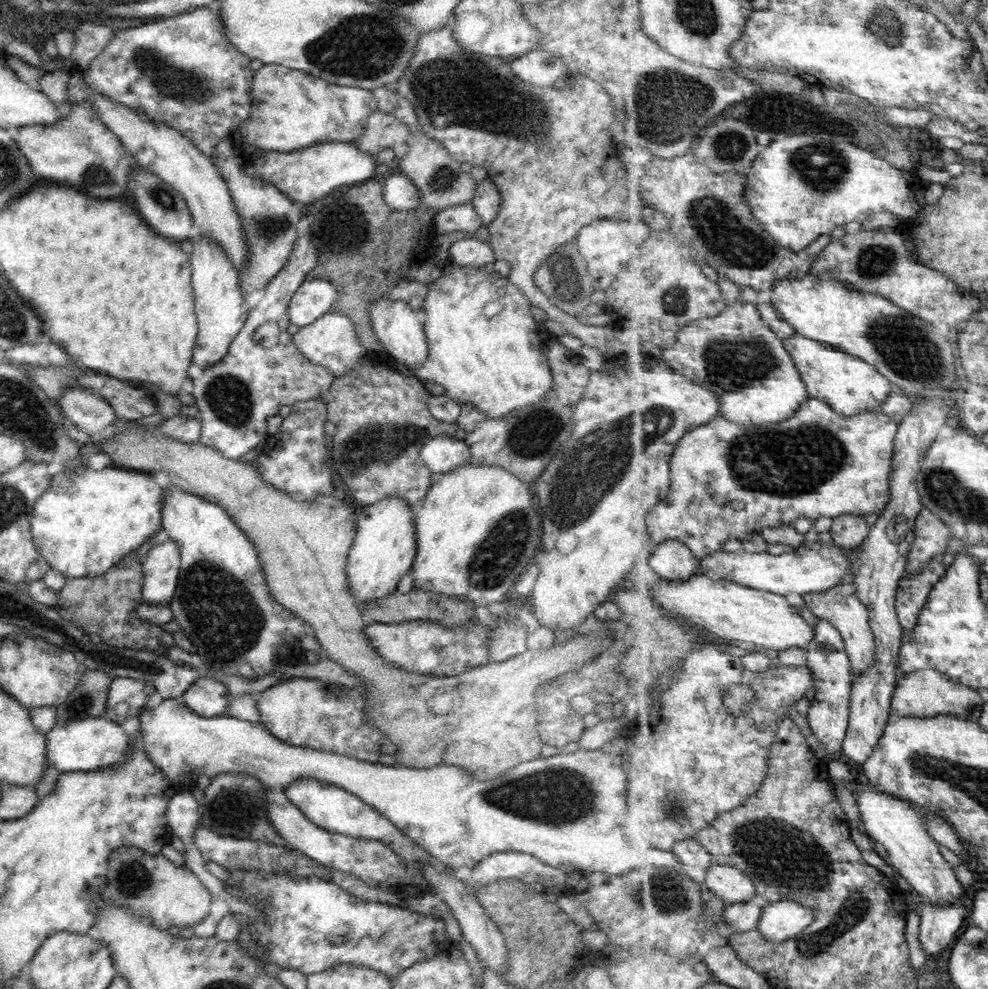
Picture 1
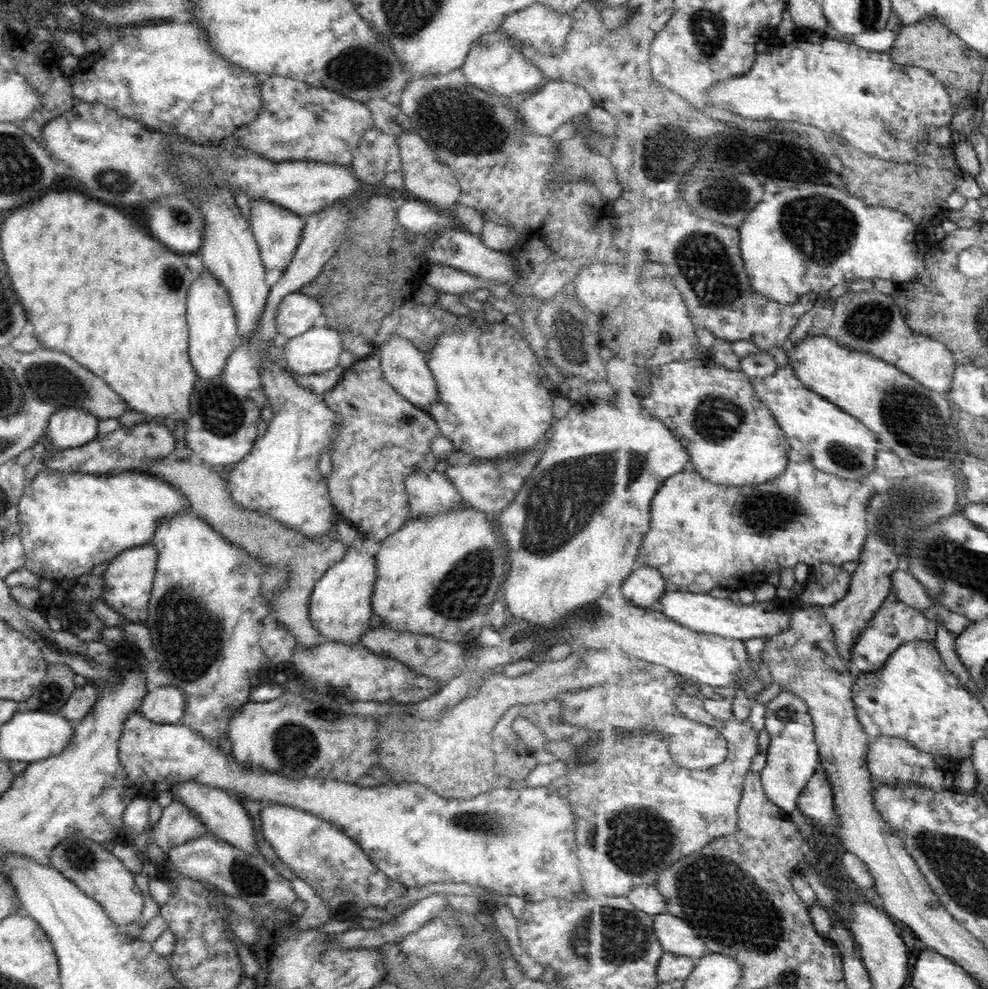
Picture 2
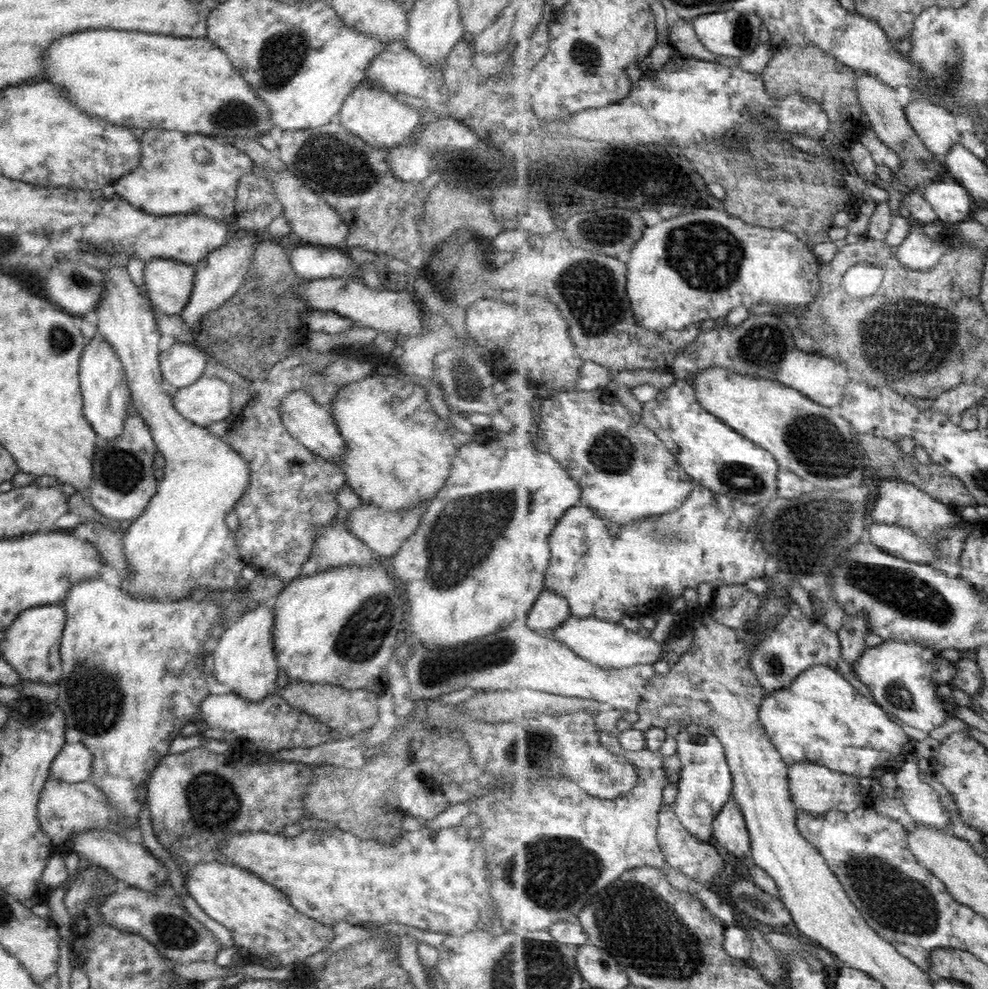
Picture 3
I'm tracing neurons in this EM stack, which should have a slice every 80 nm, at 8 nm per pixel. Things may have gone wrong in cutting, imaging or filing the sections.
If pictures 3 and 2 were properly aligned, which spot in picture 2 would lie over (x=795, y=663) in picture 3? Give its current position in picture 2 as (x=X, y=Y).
(x=887, y=643)

